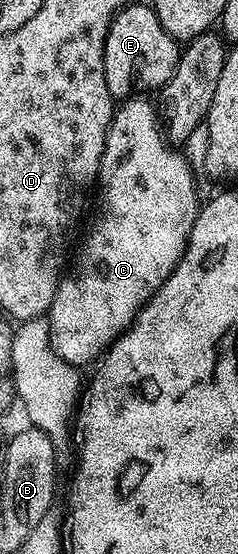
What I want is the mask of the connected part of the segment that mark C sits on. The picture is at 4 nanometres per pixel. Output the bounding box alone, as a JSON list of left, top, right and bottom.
[47,98,195,366]

